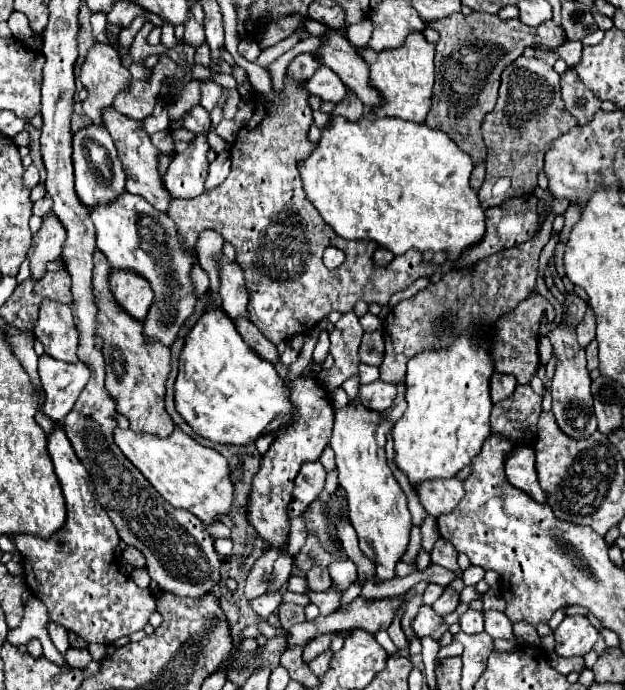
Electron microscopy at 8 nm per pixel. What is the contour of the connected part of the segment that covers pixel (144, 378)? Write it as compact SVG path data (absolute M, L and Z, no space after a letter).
M98 251L94 255L94 297L98 301L98 337L102 339L102 351L106 359L106 389L118 405L118 413L122 413L130 421L130 429L140 433L152 433L156 437L168 437L174 431L174 421L164 409L164 393L166 379L170 373L170 349L162 349L162 345L146 345L142 341L142 321L134 321L114 305L114 297L110 297L108 285L110 265L106 265L106 257Z

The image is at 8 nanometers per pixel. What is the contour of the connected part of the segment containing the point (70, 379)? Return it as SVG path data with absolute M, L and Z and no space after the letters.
M44 353L38 359L38 375L46 393L46 401L40 411L56 423L62 423L66 413L70 413L70 409L74 407L74 401L86 387L90 369L86 369L82 361L66 363Z

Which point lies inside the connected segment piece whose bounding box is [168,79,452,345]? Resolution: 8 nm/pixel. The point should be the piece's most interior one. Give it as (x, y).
(262, 199)

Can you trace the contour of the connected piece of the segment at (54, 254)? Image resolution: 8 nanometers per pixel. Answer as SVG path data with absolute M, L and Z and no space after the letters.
M54 213L44 217L44 223L38 233L34 233L32 245L26 253L26 259L30 261L30 277L32 281L40 281L42 275L46 273L46 263L48 261L58 261L58 253L62 251L62 241L64 241L66 231L62 225L58 225L58 217Z

